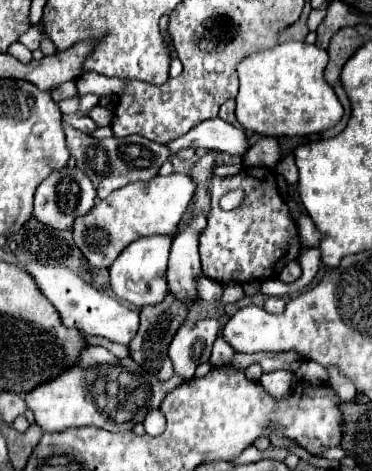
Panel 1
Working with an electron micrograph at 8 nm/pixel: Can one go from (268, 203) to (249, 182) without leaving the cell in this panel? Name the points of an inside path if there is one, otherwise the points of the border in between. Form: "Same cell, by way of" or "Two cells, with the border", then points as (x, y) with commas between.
Same cell, by way of (265, 187)

